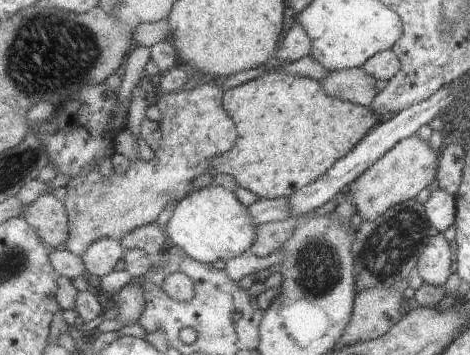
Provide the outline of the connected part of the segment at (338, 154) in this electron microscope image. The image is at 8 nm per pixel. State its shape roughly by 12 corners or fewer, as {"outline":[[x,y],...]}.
{"outline":[[275,70],[227,90],[212,159],[260,200],[314,184],[381,121]]}

